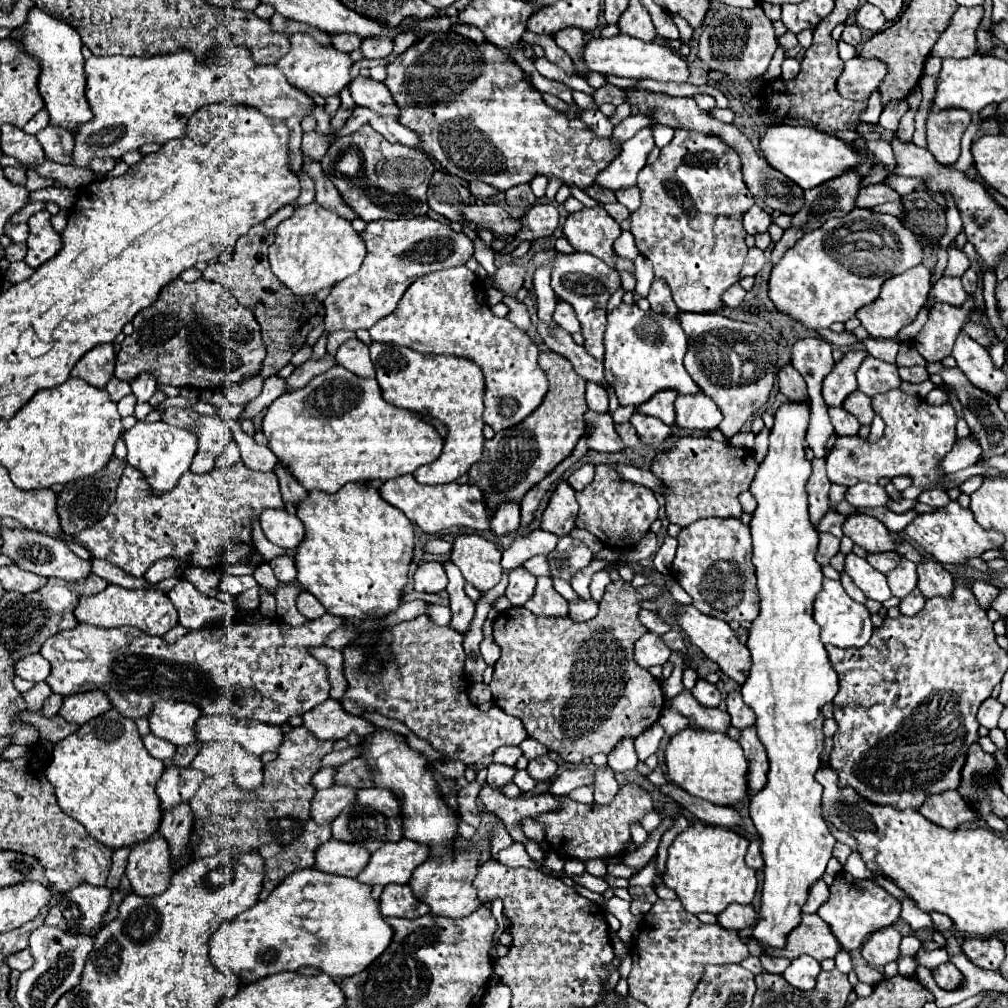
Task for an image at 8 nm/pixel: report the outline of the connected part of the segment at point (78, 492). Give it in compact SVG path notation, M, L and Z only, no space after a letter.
M110 457L110 461L106 463L106 467L102 471L98 471L96 475L88 477L88 479L78 479L78 481L72 481L68 485L64 485L64 489L58 493L58 501L56 501L56 513L60 517L60 527L66 535L78 535L82 529L90 527L92 523L100 521L106 517L108 513L108 507L114 503L114 497L116 497L116 487L118 487L118 481L122 477L122 471L124 471L126 463L124 459L118 459L118 457Z

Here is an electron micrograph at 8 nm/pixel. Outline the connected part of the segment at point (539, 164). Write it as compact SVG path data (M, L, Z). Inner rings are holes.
M454 31L430 33L400 53L388 67L386 87L400 107L398 121L420 135L422 149L432 155L444 171L468 183L482 181L500 191L530 183L536 175L556 177L564 185L588 189L594 177L620 155L620 143L612 137L600 139L580 117L568 117L546 105L542 93L524 77L514 59L492 43L474 43Z

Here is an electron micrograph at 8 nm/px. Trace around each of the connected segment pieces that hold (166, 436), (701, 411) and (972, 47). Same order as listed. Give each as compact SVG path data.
M138 421L130 431L124 433L124 441L128 447L126 455L128 465L132 465L142 473L154 495L164 495L172 491L180 481L180 477L190 469L192 455L196 453L196 435L192 435L192 431L180 431L178 427L172 427L164 421L156 423Z
M678 395L676 403L676 425L682 429L696 429L696 431L712 431L720 425L722 413L708 395Z
M958 7L956 15L952 17L950 27L940 35L940 39L936 41L932 55L936 57L972 57L976 53L976 29L980 25L984 17L984 9L982 7Z

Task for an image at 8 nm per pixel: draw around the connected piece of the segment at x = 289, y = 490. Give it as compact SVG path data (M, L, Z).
M280 463L274 467L274 473L278 475L280 481L280 491L282 491L282 499L286 503L298 503L306 497L306 489L296 481L296 477L292 473L288 473L286 467L282 467Z

